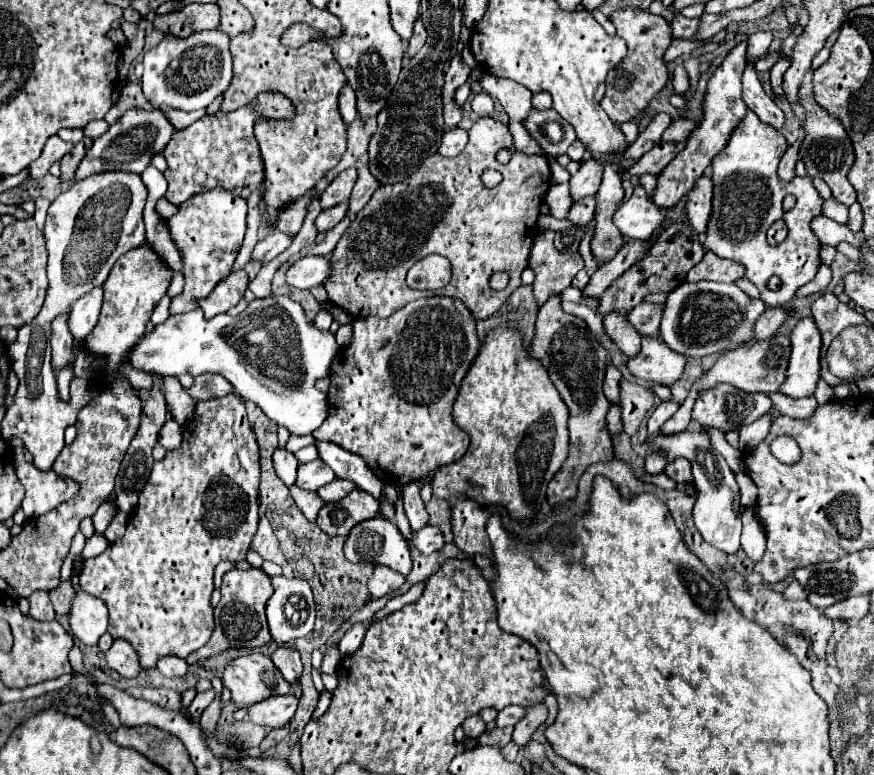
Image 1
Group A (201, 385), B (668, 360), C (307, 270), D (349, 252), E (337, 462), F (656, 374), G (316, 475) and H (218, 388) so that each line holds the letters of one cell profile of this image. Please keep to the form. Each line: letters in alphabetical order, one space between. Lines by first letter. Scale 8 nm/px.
A H
B F
C
D
E
G

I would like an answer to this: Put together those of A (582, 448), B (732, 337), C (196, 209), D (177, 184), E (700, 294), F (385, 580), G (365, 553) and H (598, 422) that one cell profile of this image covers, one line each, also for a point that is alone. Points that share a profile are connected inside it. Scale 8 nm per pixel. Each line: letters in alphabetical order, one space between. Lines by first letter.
A H
B E
C
D
F
G

